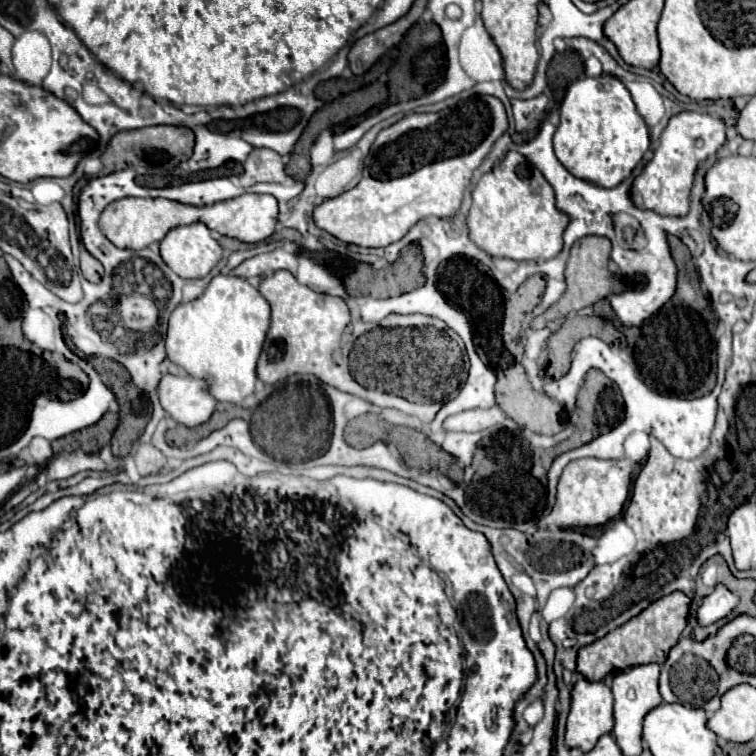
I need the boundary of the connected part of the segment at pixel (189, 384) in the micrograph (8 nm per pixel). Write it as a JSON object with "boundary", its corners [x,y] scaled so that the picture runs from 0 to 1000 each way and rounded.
{"boundary":[[[218,496],[210,504],[213,538],[229,557],[245,565],[261,565],[276,557],[287,530],[276,522],[274,507],[250,496]]]}

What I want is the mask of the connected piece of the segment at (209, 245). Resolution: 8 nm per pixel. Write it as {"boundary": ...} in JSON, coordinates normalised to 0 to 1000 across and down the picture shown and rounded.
{"boundary":[[[269,295],[229,300],[213,319],[216,345],[242,369],[271,366],[292,337],[292,324]]]}

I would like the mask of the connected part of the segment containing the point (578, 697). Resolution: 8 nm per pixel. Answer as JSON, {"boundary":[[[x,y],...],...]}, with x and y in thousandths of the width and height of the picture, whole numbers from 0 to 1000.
{"boundary":[[[766,898],[758,906],[755,914],[755,940],[750,948],[750,964],[747,964],[747,985],[753,991],[763,988],[769,993],[782,993],[784,985],[795,972],[803,972],[811,967],[811,919],[808,911],[798,901],[782,902],[776,898]]]}

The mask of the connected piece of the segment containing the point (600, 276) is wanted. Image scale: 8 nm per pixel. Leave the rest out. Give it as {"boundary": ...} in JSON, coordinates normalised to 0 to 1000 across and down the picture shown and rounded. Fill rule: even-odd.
{"boundary":[[[787,311],[771,313],[771,319],[763,319],[755,327],[755,337],[753,337],[750,356],[747,356],[750,385],[745,388],[745,393],[734,403],[742,417],[750,417],[755,411],[766,411],[776,403],[784,403],[800,393],[813,390],[821,382],[821,374],[803,356],[806,335],[808,335],[808,319],[803,313],[787,313]]]}

